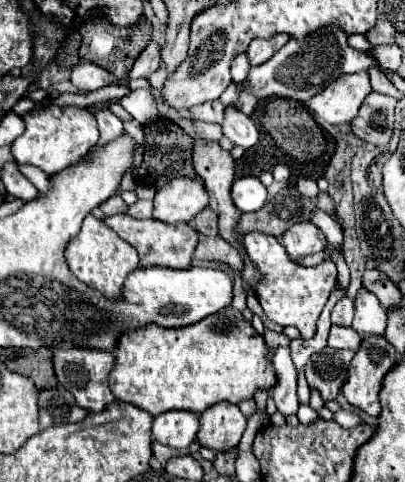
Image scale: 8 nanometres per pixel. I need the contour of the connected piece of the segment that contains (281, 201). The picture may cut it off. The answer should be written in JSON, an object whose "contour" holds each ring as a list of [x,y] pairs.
{"contour":[[[284,187],[260,211],[242,213],[238,231],[262,231],[280,239],[294,223],[310,221],[314,209],[322,209],[330,217],[336,217],[336,207],[328,193],[318,193],[318,197],[310,199],[304,197],[296,187]]]}

